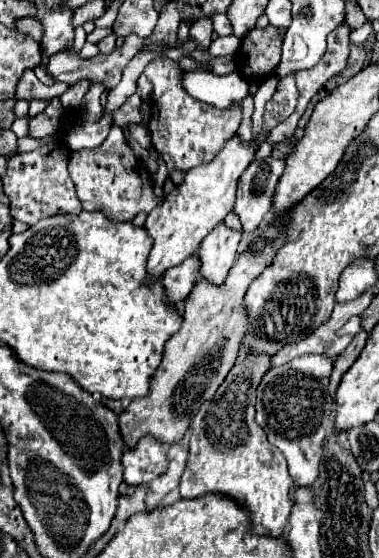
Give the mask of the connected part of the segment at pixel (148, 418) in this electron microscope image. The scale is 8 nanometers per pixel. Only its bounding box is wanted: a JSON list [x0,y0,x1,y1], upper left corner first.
[118,239,284,447]

